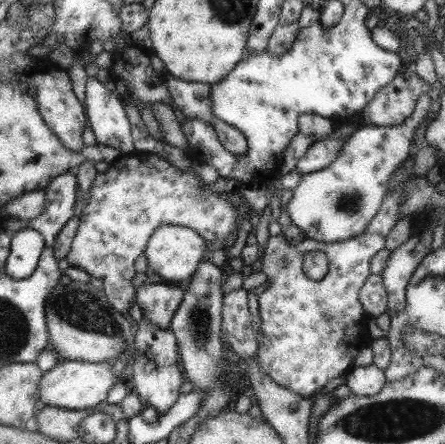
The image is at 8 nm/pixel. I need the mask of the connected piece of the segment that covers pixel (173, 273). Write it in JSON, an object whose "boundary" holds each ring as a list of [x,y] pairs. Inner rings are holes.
{"boundary":[[[162,225],[150,235],[142,255],[145,256],[149,274],[162,282],[175,284],[194,274],[205,251],[203,239],[192,229],[178,225]]]}

